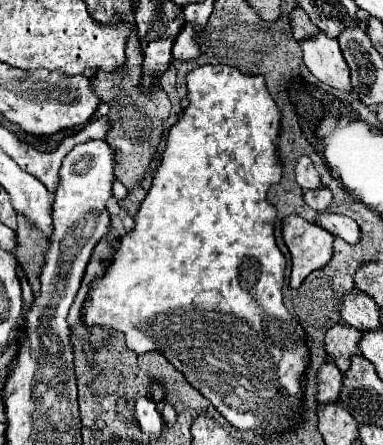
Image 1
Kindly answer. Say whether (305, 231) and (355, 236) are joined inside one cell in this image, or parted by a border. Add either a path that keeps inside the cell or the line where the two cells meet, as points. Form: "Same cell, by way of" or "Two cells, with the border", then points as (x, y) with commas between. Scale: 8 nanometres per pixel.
Two cells, with the border (316, 223), (325, 228), (325, 230), (327, 230), (327, 232), (330, 232), (335, 238)

